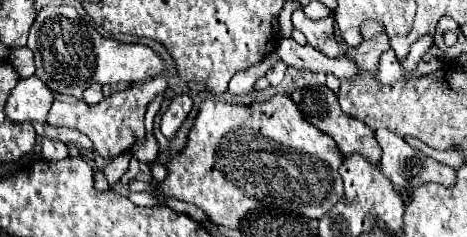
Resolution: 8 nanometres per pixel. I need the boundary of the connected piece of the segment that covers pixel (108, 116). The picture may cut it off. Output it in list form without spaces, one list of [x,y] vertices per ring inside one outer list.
[[[155,77],[151,81],[145,81],[143,85],[131,85],[125,91],[111,93],[111,95],[103,97],[103,101],[99,101],[97,105],[89,105],[83,99],[57,93],[55,101],[49,109],[49,115],[47,115],[47,123],[55,125],[55,127],[77,129],[77,131],[85,133],[93,141],[97,153],[105,159],[111,159],[125,151],[131,151],[135,145],[145,143],[147,135],[143,129],[143,115],[145,115],[149,103],[159,93],[165,93],[165,89],[167,89],[167,81],[163,77]]]

